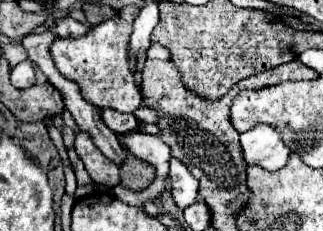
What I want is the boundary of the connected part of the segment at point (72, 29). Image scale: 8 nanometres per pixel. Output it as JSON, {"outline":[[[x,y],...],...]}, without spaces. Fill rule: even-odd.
{"outline":[[[64,16],[56,22],[56,36],[60,36],[60,38],[76,38],[86,32],[88,32],[88,26],[70,16]]]}

